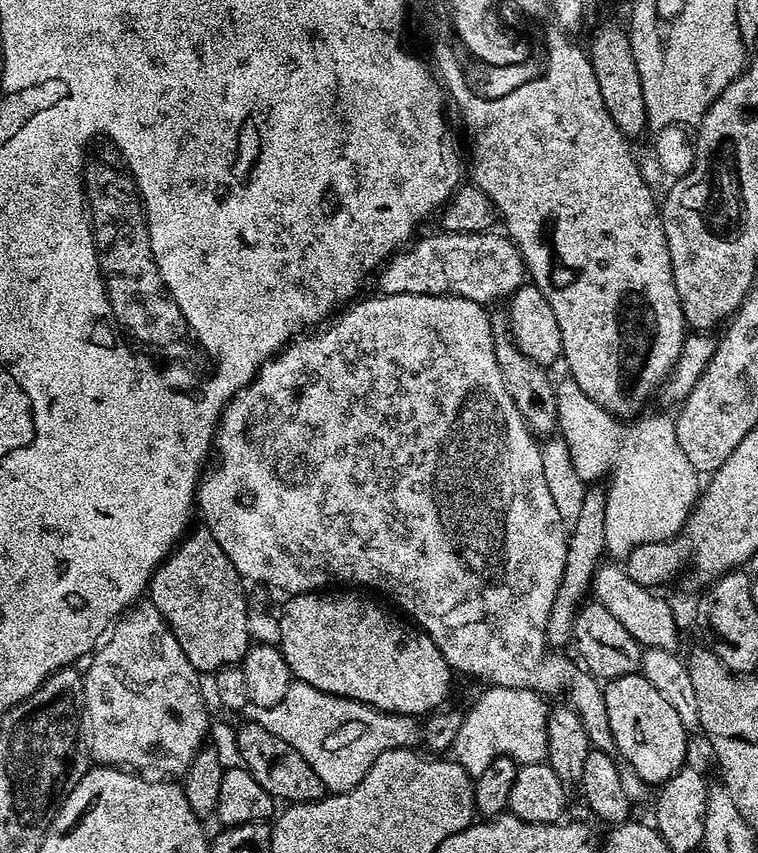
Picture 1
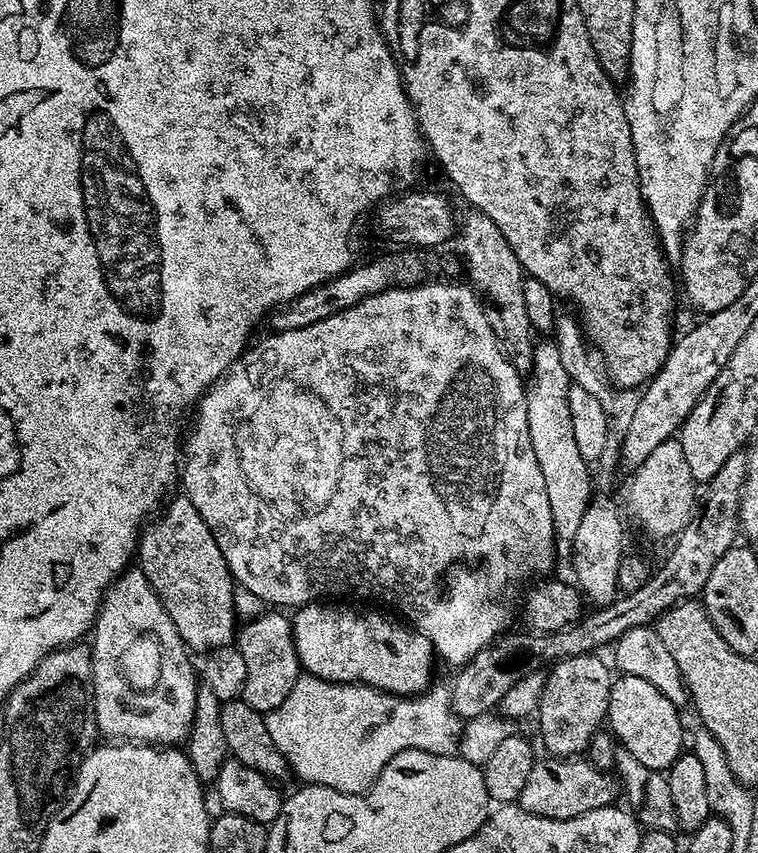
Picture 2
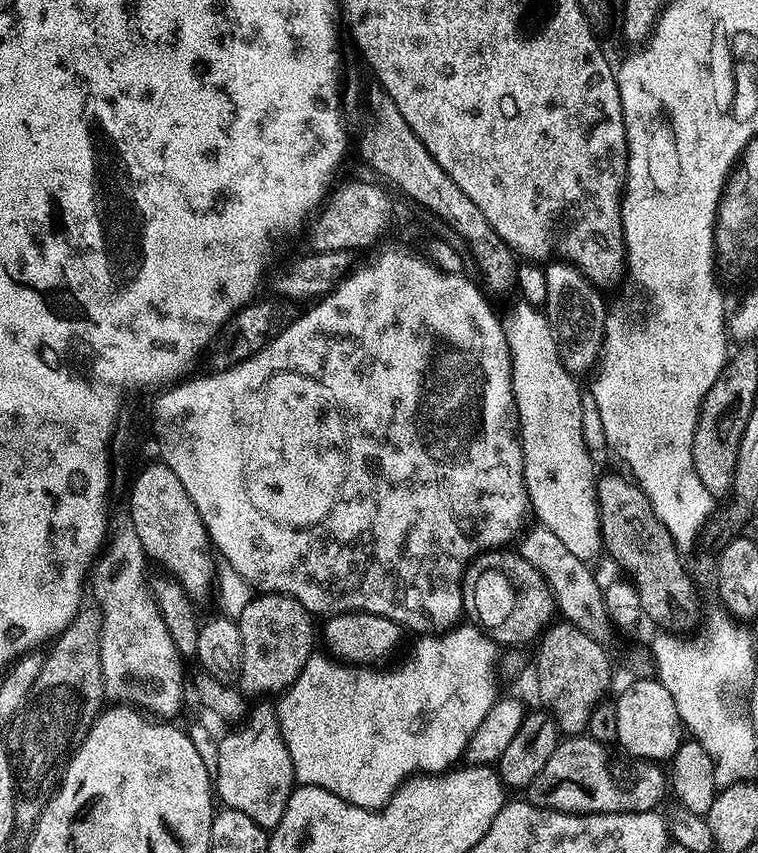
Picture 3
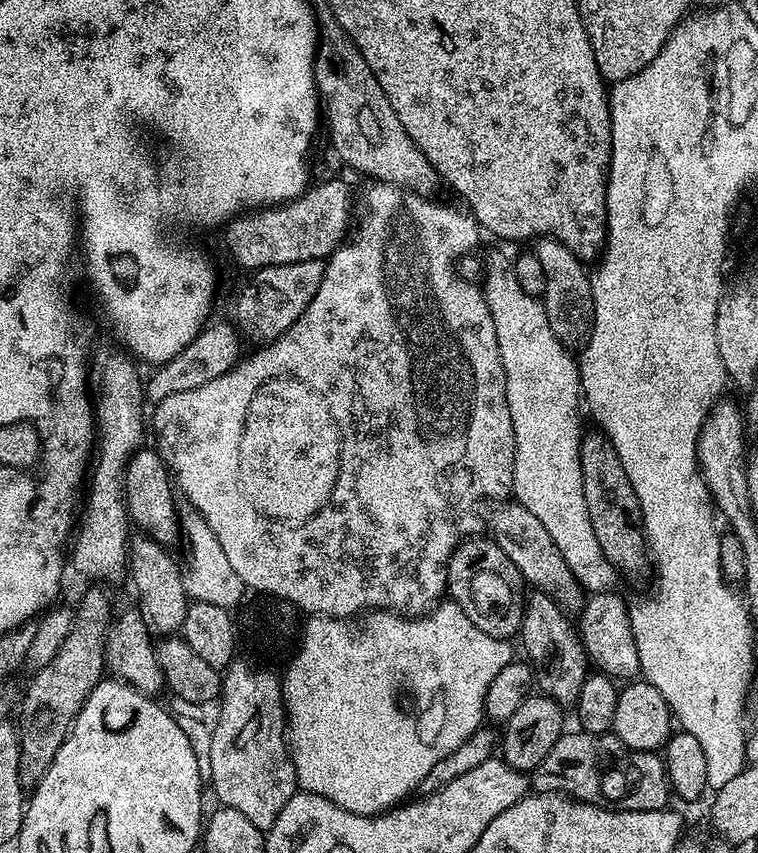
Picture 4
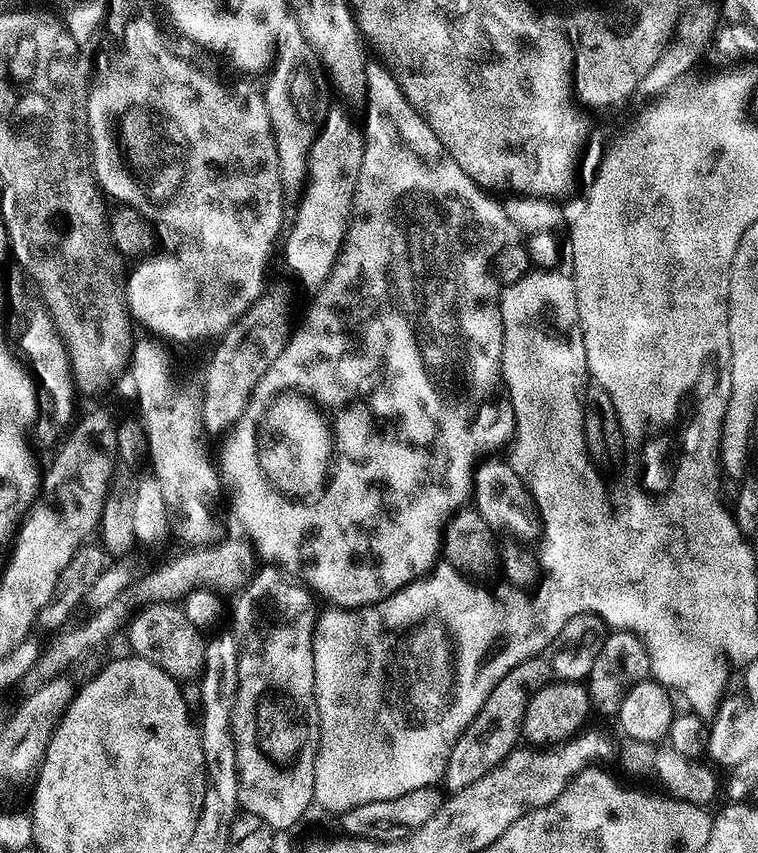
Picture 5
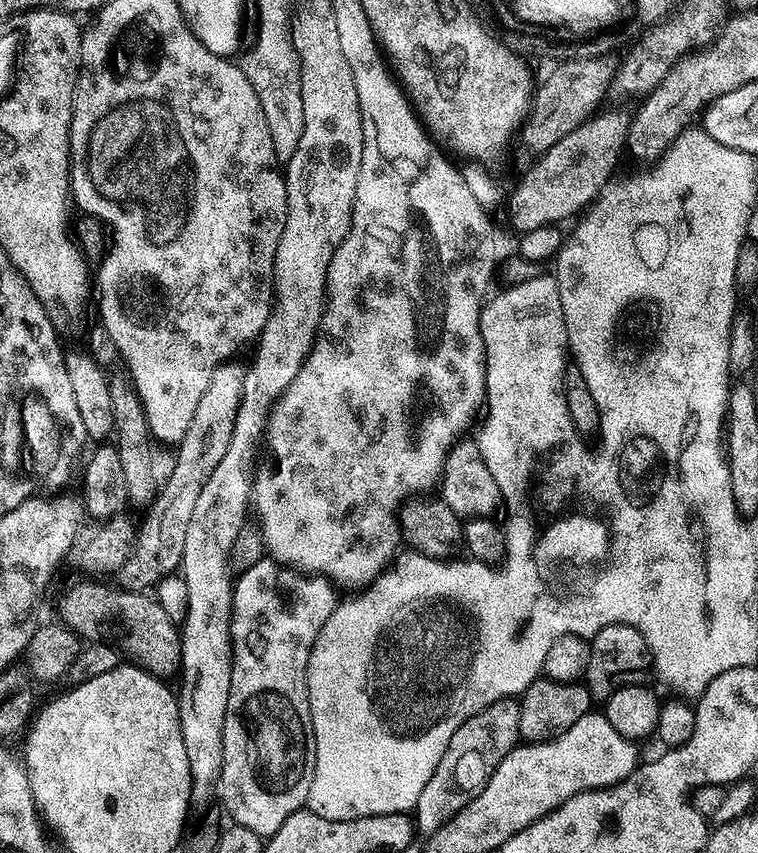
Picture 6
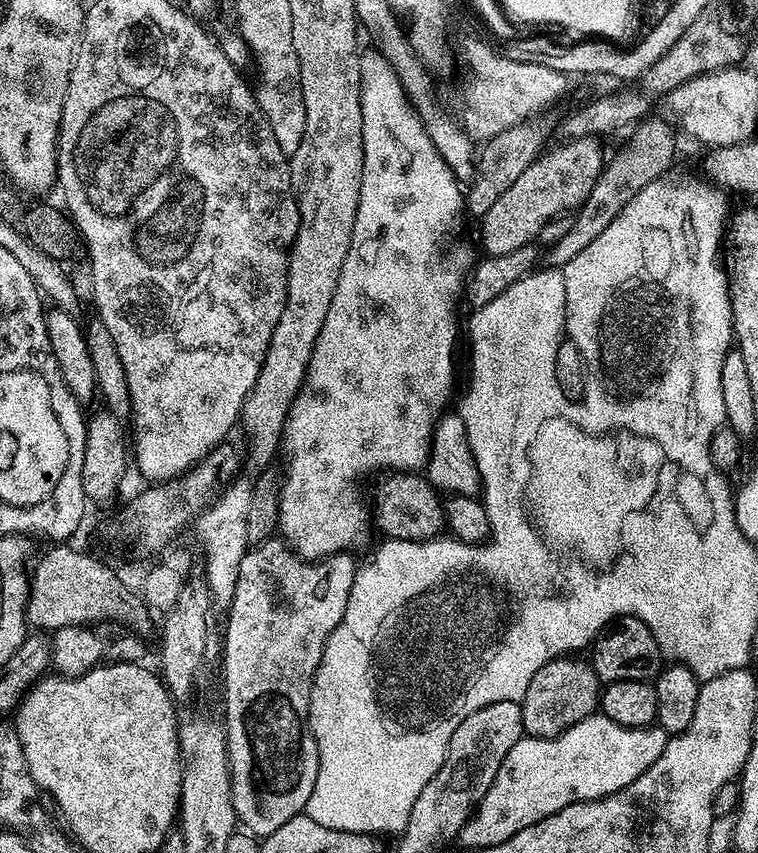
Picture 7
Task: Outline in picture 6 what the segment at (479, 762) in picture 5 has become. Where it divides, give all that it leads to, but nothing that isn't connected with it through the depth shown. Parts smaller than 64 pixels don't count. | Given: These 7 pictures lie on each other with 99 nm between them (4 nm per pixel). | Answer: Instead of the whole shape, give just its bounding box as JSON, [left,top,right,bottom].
[414,699,520,829]

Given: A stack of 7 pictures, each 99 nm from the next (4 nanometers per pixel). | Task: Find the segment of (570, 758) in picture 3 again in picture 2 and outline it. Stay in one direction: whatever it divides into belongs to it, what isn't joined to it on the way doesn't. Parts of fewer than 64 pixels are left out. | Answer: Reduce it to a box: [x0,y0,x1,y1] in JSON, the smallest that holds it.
[518,758,618,820]

